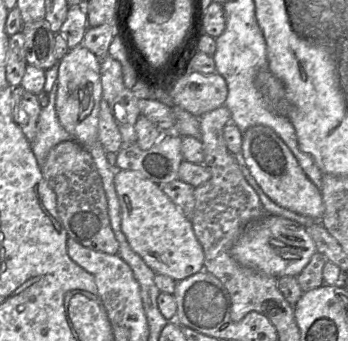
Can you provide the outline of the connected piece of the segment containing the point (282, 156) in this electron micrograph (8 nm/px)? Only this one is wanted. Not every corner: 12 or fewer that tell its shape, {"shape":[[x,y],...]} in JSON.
{"shape":[[270,127],[242,134],[241,159],[271,200],[321,221],[321,190]]}

